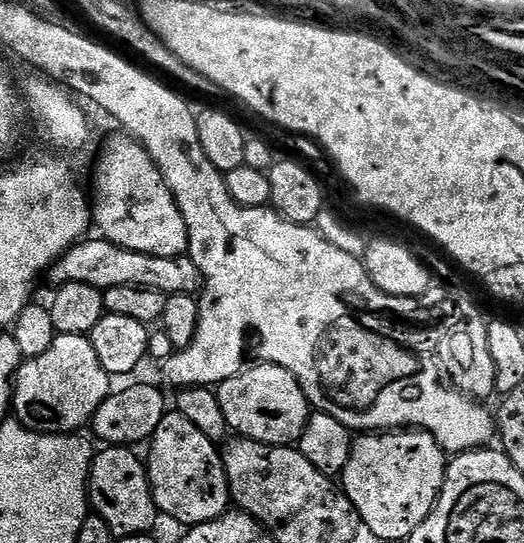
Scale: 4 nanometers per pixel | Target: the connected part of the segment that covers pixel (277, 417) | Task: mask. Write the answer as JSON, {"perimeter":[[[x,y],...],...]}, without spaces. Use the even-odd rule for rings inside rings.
{"perimeter":[[[257,364],[243,369],[241,374],[218,383],[216,393],[226,425],[235,435],[251,438],[269,446],[288,446],[297,443],[312,413],[300,384],[279,366]]]}

